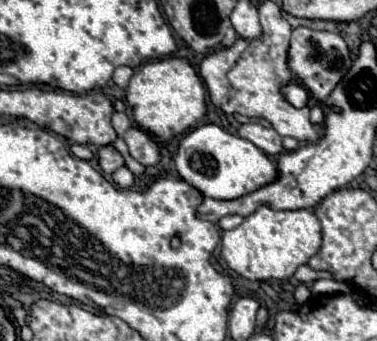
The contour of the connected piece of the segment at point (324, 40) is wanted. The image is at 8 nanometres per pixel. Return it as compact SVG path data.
M298 26L292 30L292 40L290 40L290 48L288 48L288 68L300 82L304 82L304 86L316 100L316 104L310 108L312 124L322 124L322 120L324 120L322 102L330 96L330 92L342 80L342 76L350 68L350 64L352 64L350 50L342 36L338 36L334 32L326 32L326 30L312 30L306 26Z

